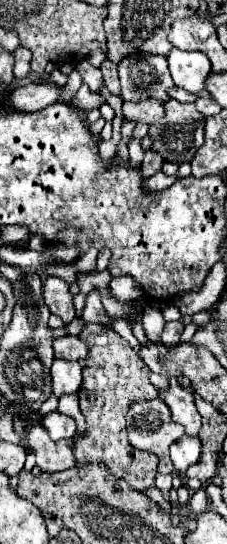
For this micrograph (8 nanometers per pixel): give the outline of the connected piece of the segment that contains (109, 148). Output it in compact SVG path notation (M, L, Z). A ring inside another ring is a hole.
M114 128L114 134L108 142L102 142L100 144L100 158L106 160L106 158L114 158L116 156L116 146L120 144L122 140L122 134L120 134L120 128Z

